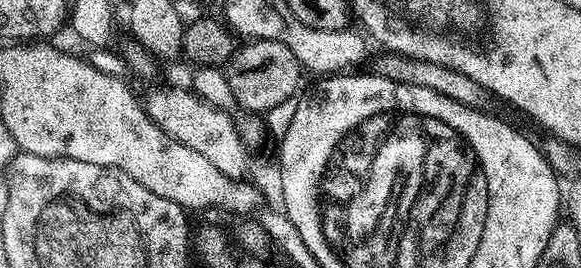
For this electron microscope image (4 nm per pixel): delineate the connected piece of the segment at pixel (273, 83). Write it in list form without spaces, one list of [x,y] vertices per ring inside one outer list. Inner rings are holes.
[[[256,38],[243,41],[235,49],[234,55],[224,63],[224,71],[238,107],[243,111],[245,109],[251,110],[254,114],[262,115],[265,115],[272,108],[276,108],[276,104],[284,104],[284,100],[294,98],[299,93],[298,81],[301,80],[302,76],[304,77],[304,69],[293,56],[292,49],[286,47],[284,43],[277,42],[275,39]]]

